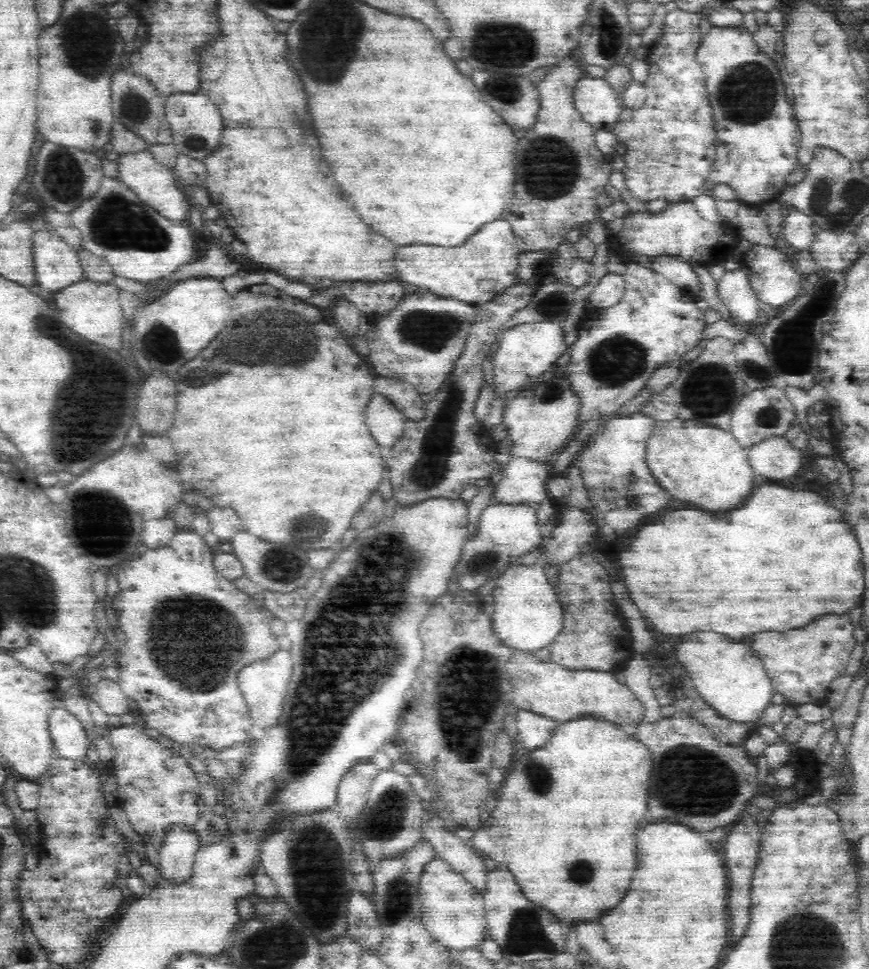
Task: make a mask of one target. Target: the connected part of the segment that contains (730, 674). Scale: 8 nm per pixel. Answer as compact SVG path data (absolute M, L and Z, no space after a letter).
M696 632L678 642L676 657L690 673L702 698L728 718L755 721L772 702L773 680L749 642L730 642L728 636Z

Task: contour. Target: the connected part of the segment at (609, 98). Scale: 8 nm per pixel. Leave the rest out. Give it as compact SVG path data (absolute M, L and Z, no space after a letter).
M604 77L581 78L574 98L582 118L596 129L606 129L624 106L620 93Z

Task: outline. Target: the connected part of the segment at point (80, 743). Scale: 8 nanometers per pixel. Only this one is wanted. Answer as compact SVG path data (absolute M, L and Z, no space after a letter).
M56 706L49 716L49 729L57 756L80 760L86 758L88 735L83 722L64 706Z

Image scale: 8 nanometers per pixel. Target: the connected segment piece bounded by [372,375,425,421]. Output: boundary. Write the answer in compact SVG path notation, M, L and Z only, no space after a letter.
M378 375L372 378L372 388L375 395L382 396L406 418L412 421L422 418L425 397L408 383Z

